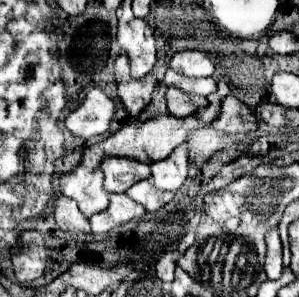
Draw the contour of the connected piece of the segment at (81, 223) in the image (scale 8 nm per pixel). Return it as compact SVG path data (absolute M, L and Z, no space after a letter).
M60 195L54 203L54 217L56 223L62 231L68 233L90 233L90 223L88 219L80 213L76 201L72 201L70 197Z

